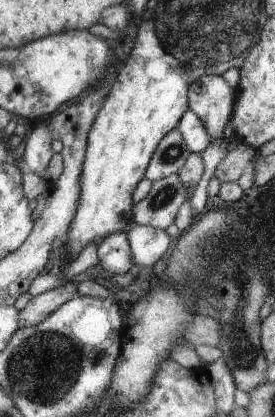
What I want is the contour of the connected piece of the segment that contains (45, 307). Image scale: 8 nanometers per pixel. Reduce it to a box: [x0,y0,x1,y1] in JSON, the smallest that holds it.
[16,283,76,328]

